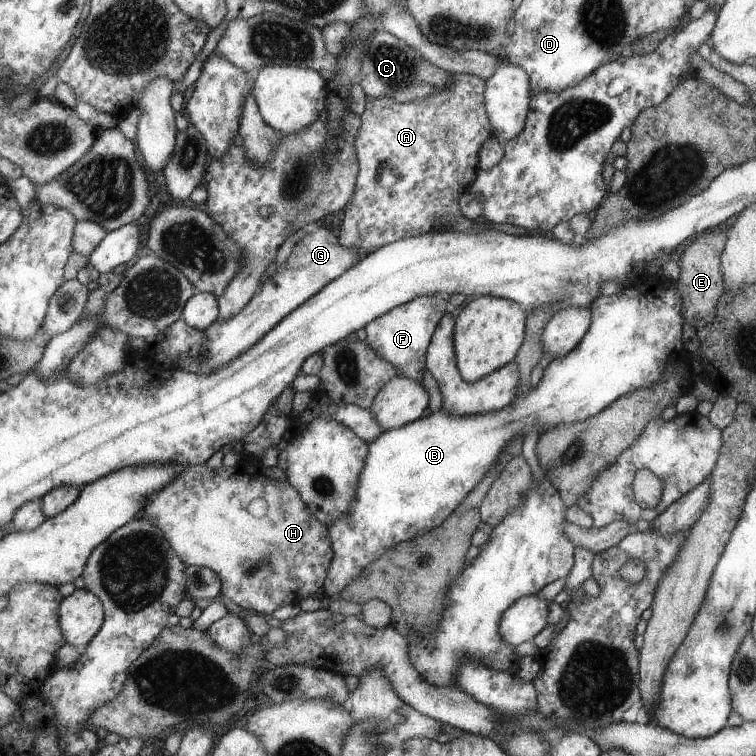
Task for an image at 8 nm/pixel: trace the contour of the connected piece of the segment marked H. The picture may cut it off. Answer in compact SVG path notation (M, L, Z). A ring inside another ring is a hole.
M242 461L241 464L232 467L226 468L222 466L217 469L211 469L205 464L188 465L185 471L178 475L168 487L162 488L149 503L147 502L147 505L141 510L141 516L150 519L158 528L161 528L174 552L177 552L177 555L187 566L196 565L200 568L213 569L221 577L221 593L226 598L229 598L243 609L254 610L254 612L258 612L264 617L270 616L274 610L281 606L299 604L303 598L306 599L312 594L316 594L324 586L333 560L334 552L332 541L329 537L329 529L313 513L309 512L309 507L301 499L300 493L290 484L285 472L278 466L250 465L246 461Z

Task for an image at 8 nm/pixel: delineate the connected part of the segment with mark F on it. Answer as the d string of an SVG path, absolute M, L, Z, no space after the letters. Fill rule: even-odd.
M418 297L408 303L394 307L392 311L374 319L365 326L367 343L379 357L397 368L397 376L423 382L422 373L426 369L425 356L432 342L438 323L448 310L446 300L437 301L435 297Z

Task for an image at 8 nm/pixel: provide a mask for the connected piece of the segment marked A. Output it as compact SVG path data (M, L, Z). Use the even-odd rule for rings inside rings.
M460 73L451 74L453 83L450 87L438 91L436 95L426 97L421 101L412 101L409 103L398 103L391 99L367 98L366 108L361 115L361 130L358 131L358 152L360 158L360 174L357 176L357 190L354 191L353 198L344 208L344 218L342 218L339 227L336 229L338 242L347 249L352 249L361 255L377 251L387 244L396 242L400 239L415 237L421 234L429 233L434 230L450 230L454 222L461 218L462 209L458 201L462 194L468 192L469 186L477 178L479 168L479 152L485 144L486 138L492 136L492 122L489 120L488 109L485 104L485 80L474 75L465 75ZM444 217L445 222L438 222L439 218Z

